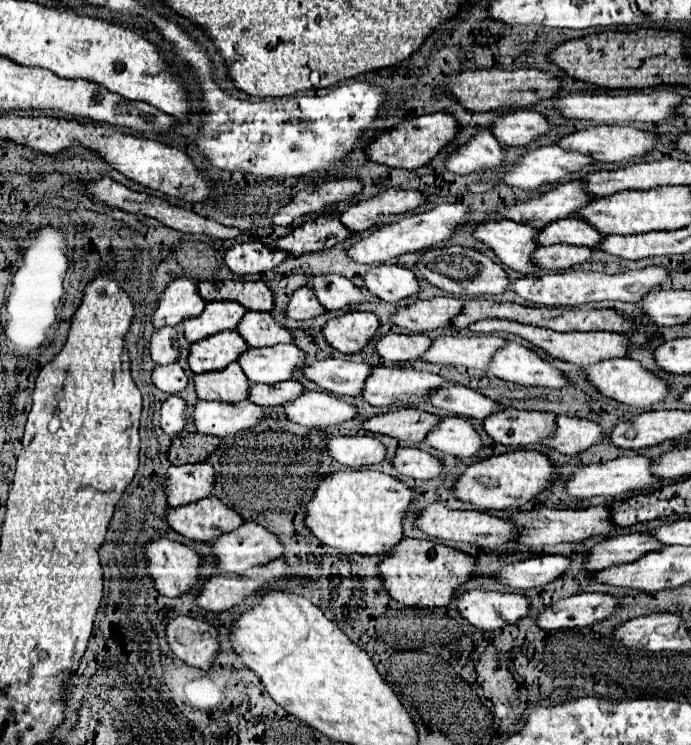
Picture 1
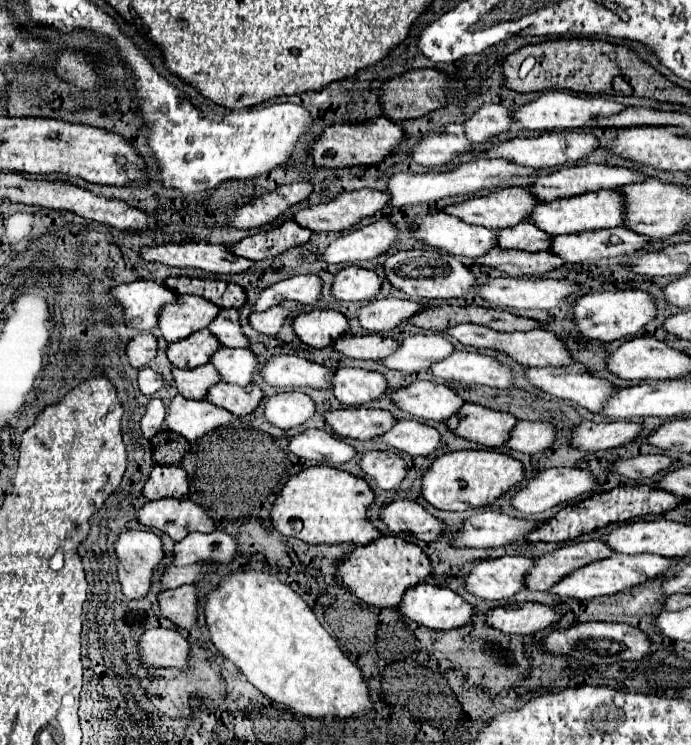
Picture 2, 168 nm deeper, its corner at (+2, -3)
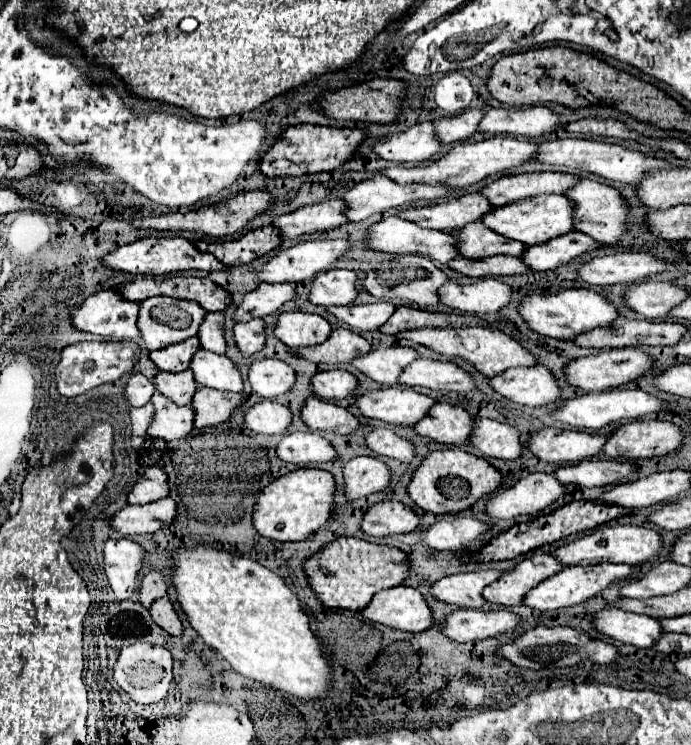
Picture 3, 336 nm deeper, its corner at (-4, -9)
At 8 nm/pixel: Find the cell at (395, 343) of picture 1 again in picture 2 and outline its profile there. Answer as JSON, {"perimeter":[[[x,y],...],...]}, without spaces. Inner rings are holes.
{"perimeter":[[[345,334],[341,340],[337,340],[335,348],[351,358],[381,360],[383,356],[391,356],[397,350],[397,344],[399,340],[385,334],[367,334],[367,336]]]}

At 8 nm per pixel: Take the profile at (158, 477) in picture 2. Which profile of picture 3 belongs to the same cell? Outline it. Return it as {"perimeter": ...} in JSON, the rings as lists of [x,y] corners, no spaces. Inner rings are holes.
{"perimeter":[[[151,466],[129,490],[127,502],[129,504],[147,504],[147,502],[161,500],[165,496],[167,496],[167,476],[161,468]]]}

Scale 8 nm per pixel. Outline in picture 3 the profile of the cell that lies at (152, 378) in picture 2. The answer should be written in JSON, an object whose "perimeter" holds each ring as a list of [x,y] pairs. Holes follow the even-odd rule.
{"perimeter":[[[131,374],[125,384],[123,396],[127,398],[127,402],[131,406],[145,406],[151,400],[153,392],[155,392],[155,388],[149,378],[145,378],[143,374]]]}

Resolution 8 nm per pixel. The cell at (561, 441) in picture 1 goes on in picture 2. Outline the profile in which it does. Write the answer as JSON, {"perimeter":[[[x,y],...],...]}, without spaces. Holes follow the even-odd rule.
{"perimeter":[[[519,422],[513,432],[509,442],[505,444],[505,448],[523,452],[523,454],[537,454],[537,452],[545,452],[555,444],[555,434],[557,428],[551,422]]]}

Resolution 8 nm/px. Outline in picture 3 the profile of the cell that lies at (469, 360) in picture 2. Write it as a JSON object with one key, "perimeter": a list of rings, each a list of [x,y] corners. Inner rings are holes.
{"perimeter":[[[415,360],[397,380],[401,386],[417,386],[417,388],[431,388],[431,390],[455,390],[465,392],[473,390],[475,382],[469,372],[457,368],[451,362],[439,362],[439,360]]]}

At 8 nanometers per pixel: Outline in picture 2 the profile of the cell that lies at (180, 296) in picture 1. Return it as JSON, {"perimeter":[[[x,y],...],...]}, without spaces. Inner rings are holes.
{"perimeter":[[[131,282],[113,288],[113,296],[117,304],[123,306],[125,320],[129,326],[141,332],[155,332],[157,330],[157,312],[173,300],[179,300],[179,294],[165,284],[159,282]]]}

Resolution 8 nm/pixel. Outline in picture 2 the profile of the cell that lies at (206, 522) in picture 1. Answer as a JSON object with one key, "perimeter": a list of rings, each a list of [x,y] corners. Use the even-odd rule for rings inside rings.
{"perimeter":[[[153,500],[147,502],[139,512],[137,520],[143,526],[157,528],[163,534],[171,536],[175,542],[181,542],[191,532],[213,532],[217,524],[203,506],[195,504],[193,500]]]}

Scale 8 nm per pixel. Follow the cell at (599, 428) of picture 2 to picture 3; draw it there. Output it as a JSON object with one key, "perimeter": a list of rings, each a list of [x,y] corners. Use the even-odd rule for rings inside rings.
{"perimeter":[[[541,428],[531,434],[529,450],[543,462],[571,464],[601,452],[605,442],[605,436],[591,436],[585,432],[561,428]]]}

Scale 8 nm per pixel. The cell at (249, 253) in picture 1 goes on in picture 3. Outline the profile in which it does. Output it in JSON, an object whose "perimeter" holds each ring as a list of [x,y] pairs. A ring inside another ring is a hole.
{"perimeter":[[[177,236],[177,238],[143,238],[137,240],[133,244],[121,246],[113,252],[109,252],[101,264],[109,270],[121,270],[121,272],[129,272],[129,274],[143,274],[143,276],[163,276],[163,274],[173,274],[173,272],[181,272],[181,270],[203,270],[203,272],[213,272],[213,270],[223,270],[225,266],[221,262],[217,262],[217,258],[213,254],[207,252],[199,252],[195,248],[193,242]]]}

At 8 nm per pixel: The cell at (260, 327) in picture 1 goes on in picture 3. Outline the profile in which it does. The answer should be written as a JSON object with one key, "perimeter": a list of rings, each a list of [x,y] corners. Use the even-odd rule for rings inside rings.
{"perimeter":[[[223,312],[207,314],[199,326],[199,344],[203,350],[215,352],[215,354],[225,354],[225,338],[223,338]]]}

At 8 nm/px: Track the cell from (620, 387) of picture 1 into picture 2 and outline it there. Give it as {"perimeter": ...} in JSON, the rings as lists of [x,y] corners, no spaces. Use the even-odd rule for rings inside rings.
{"perimeter":[[[583,364],[565,368],[529,368],[527,378],[533,386],[545,390],[547,394],[581,404],[591,412],[599,412],[601,404],[617,392],[613,382],[591,374]]]}

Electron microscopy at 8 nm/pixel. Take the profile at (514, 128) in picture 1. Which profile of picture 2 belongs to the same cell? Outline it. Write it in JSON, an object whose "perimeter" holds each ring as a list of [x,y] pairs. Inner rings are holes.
{"perimeter":[[[485,104],[471,120],[465,122],[465,134],[473,142],[489,142],[493,136],[507,134],[515,124],[513,114],[501,104]]]}

